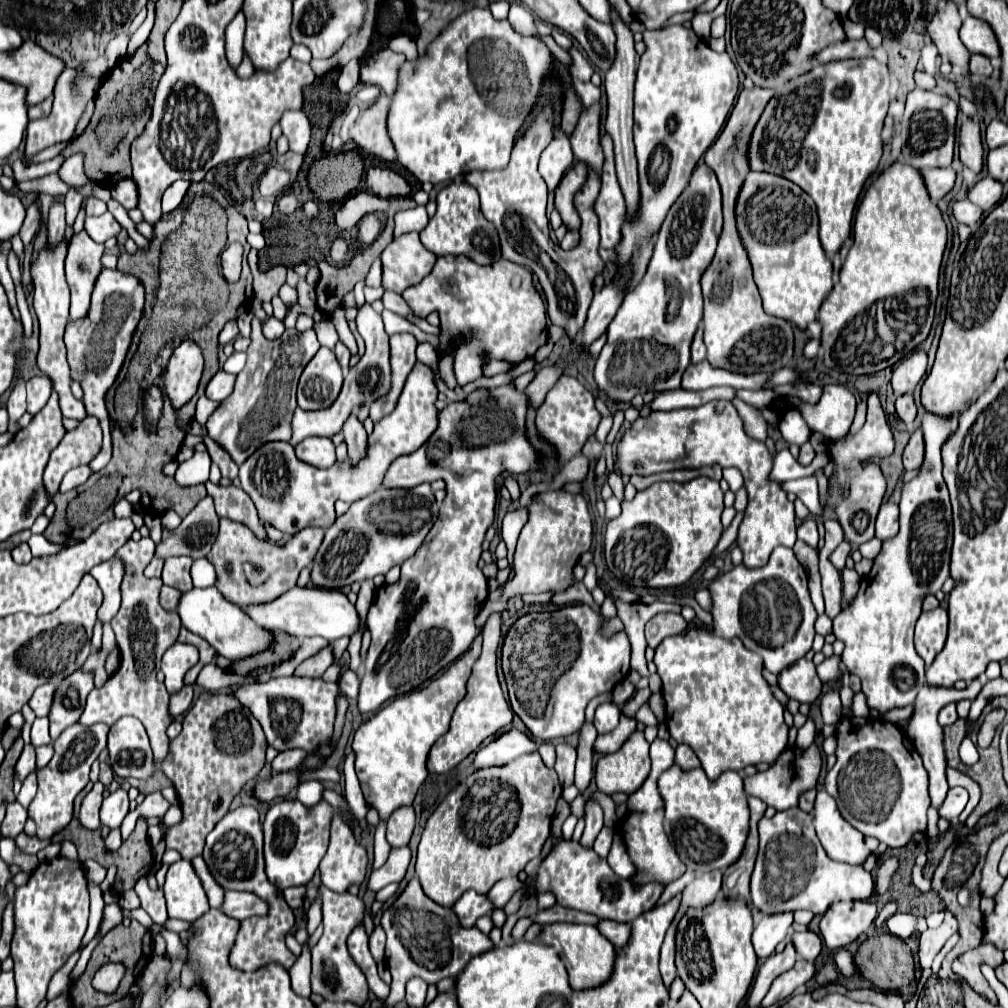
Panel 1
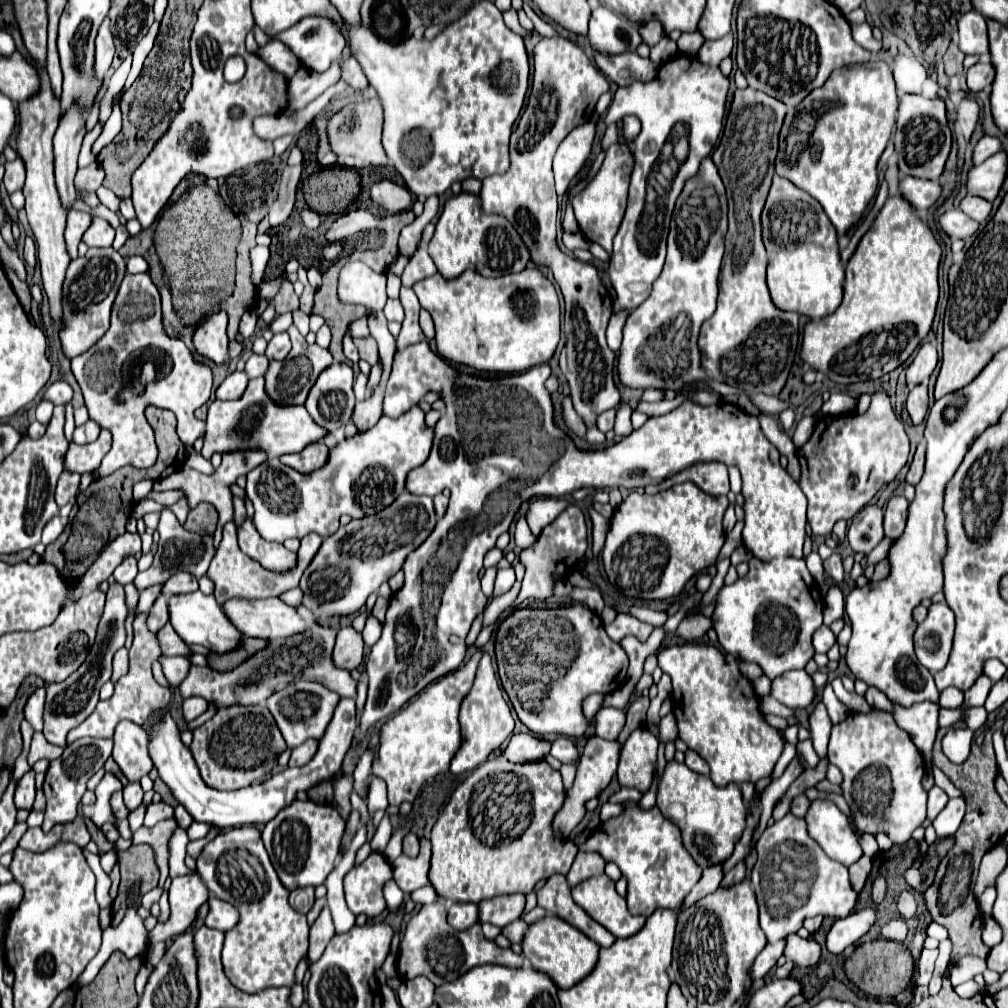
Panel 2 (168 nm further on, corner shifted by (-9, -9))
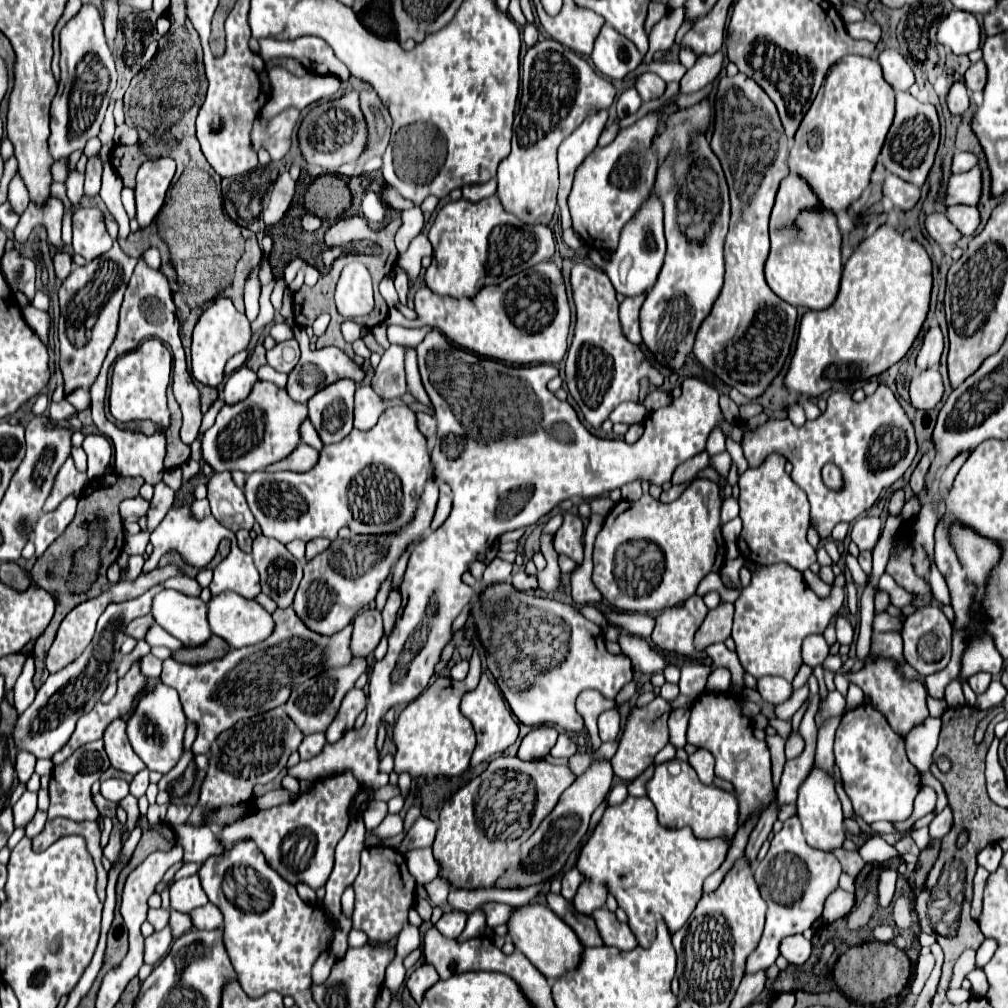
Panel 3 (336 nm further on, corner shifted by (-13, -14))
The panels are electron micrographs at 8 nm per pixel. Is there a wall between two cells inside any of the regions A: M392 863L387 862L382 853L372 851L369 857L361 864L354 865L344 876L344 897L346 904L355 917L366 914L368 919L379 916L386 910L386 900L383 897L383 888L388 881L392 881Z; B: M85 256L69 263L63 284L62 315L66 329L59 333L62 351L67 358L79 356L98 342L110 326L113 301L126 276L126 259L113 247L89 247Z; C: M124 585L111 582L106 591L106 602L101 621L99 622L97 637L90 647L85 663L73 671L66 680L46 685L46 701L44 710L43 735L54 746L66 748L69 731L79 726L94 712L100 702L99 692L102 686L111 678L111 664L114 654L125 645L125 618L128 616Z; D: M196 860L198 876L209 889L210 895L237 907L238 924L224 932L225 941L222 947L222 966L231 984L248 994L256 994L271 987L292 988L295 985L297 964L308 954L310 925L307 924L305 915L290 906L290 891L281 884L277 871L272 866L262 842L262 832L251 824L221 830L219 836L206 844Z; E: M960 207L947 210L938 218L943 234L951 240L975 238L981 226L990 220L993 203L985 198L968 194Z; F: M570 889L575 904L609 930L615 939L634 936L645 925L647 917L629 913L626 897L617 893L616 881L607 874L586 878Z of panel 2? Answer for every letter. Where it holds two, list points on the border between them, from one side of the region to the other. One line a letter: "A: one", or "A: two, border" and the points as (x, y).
A: one
B: one
C: one
D: one
E: two, border (959, 209), (971, 217), (982, 224)
F: one

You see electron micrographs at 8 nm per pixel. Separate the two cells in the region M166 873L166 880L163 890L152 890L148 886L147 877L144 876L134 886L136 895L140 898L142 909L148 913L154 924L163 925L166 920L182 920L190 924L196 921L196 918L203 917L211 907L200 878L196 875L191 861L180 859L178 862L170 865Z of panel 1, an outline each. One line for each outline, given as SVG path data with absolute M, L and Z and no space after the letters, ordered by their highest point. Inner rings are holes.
M180 859L170 865L167 872L163 893L169 920L191 924L196 918L203 917L211 907L191 861Z
M144 876L134 886L136 895L140 898L142 909L148 913L154 924L163 925L169 920L167 912L167 903L165 903L165 895L163 890L152 890L148 886L147 877Z

